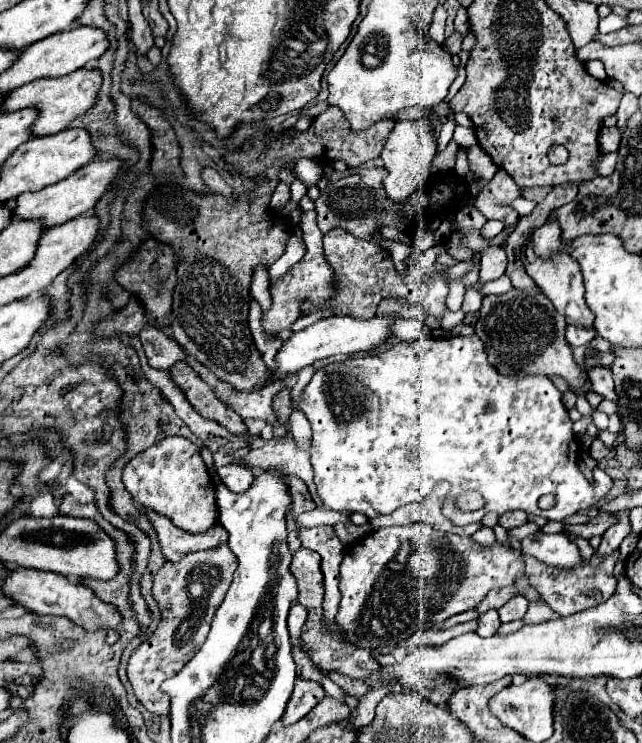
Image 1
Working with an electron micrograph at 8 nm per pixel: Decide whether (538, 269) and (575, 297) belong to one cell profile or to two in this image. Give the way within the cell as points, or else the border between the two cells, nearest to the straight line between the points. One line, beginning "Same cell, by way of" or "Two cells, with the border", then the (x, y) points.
Same cell, by way of (554, 287)

